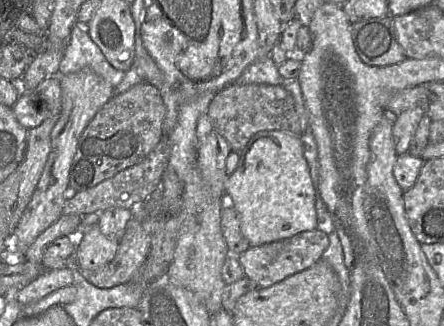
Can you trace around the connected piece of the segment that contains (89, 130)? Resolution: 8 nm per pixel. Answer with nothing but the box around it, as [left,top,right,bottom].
[66,82,165,200]

